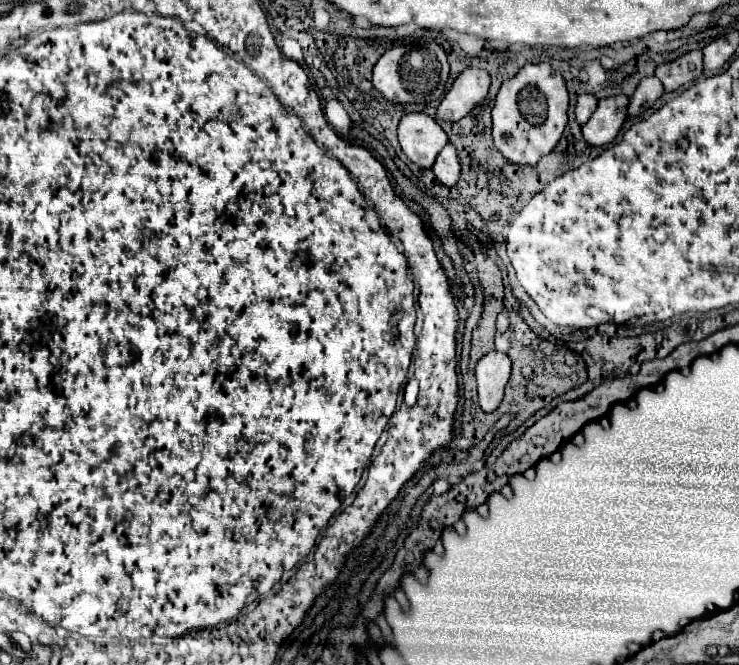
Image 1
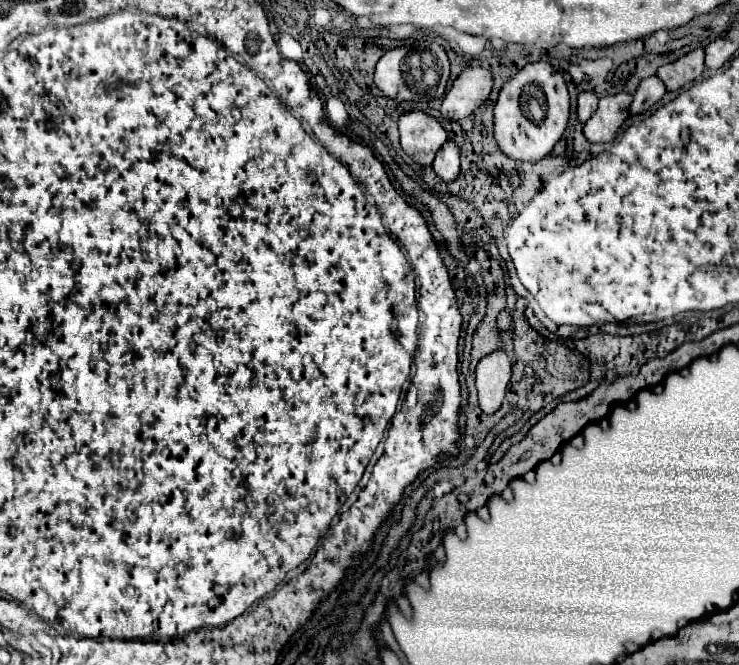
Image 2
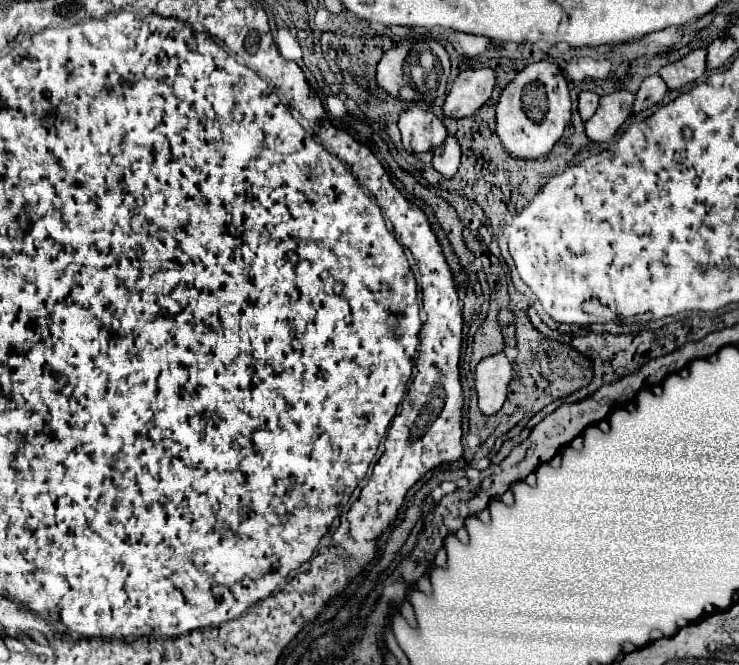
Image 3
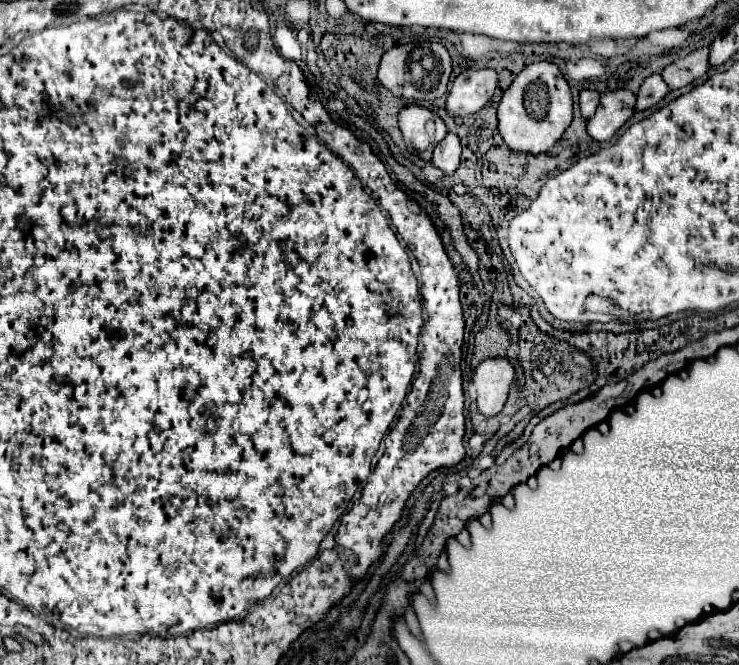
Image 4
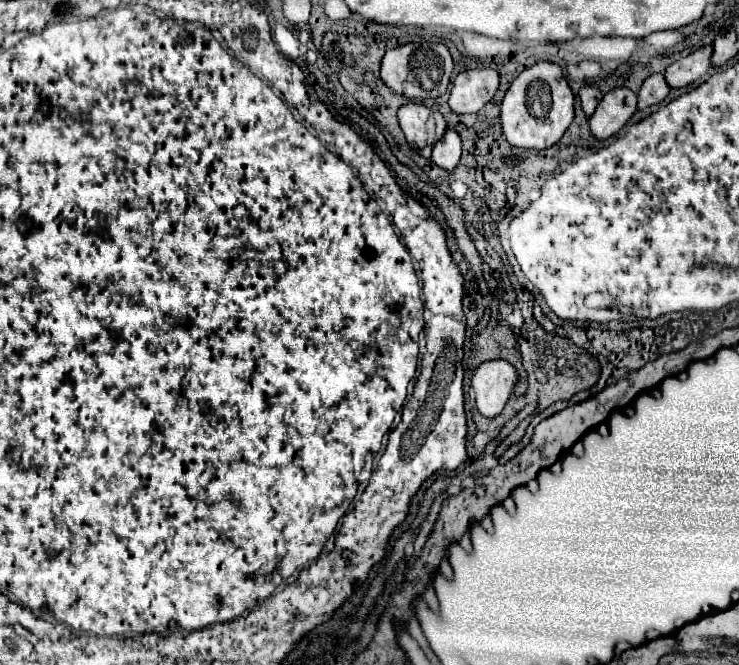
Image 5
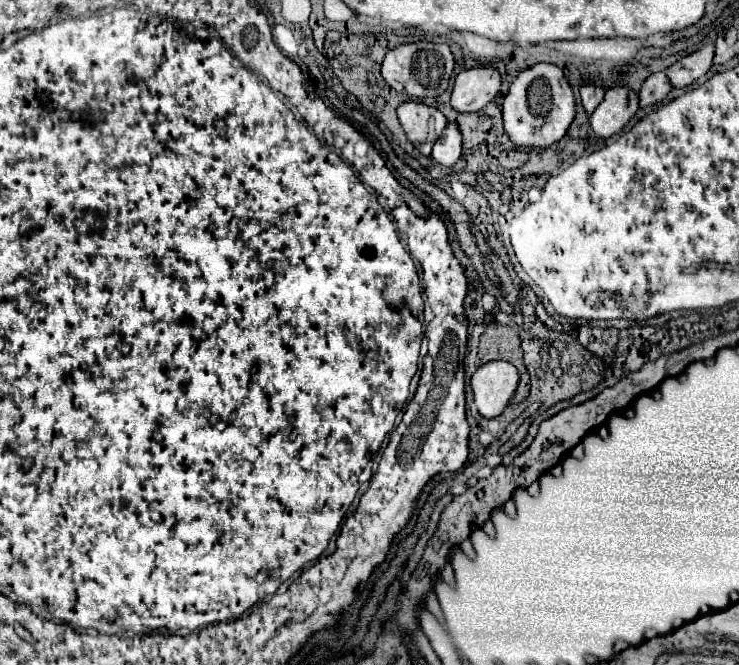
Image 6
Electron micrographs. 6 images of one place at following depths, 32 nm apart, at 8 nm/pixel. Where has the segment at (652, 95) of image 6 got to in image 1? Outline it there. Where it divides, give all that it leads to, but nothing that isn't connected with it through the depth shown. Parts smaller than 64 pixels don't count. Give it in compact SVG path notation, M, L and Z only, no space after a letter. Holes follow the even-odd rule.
M650 76L650 78L644 78L636 92L632 94L632 100L630 100L630 106L628 106L628 116L638 116L642 114L644 110L648 110L660 96L664 94L664 86L660 80L656 80L656 76Z

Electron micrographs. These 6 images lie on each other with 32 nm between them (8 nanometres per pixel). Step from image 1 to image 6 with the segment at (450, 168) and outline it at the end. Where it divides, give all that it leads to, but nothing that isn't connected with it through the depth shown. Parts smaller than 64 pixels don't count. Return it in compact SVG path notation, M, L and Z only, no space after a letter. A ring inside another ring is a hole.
M448 122L446 124L446 130L442 132L442 136L436 140L434 148L432 148L432 158L438 162L438 164L444 164L444 166L452 166L458 162L462 154L462 136L460 136L460 130L454 122Z

